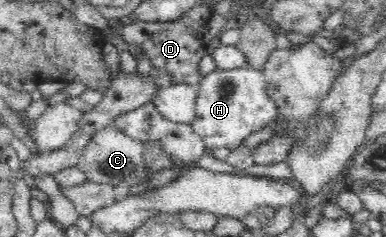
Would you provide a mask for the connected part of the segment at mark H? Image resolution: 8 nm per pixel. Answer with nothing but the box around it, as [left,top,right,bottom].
[191,65,280,150]

